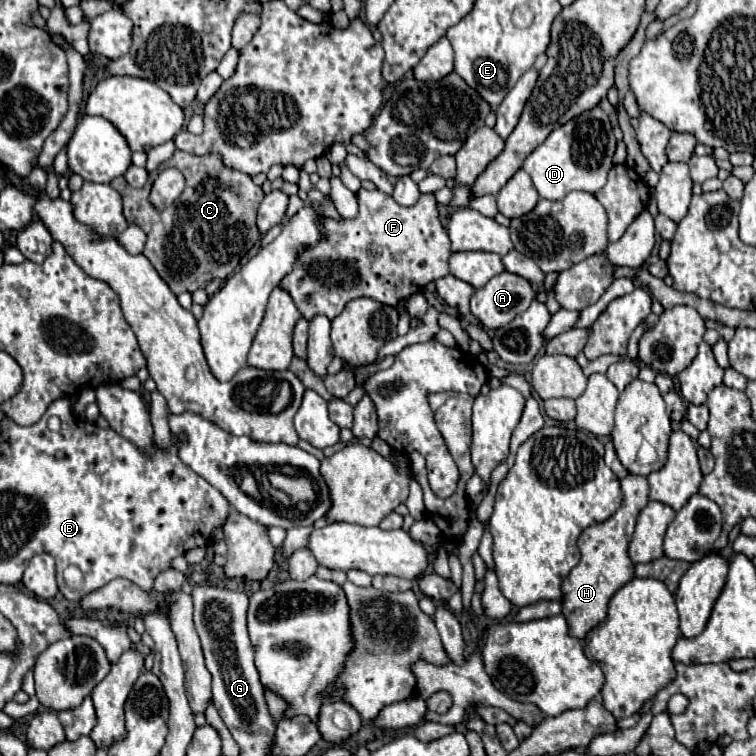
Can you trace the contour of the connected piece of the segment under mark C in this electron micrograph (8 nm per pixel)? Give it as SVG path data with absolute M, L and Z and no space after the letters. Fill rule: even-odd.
M174 151L168 161L150 173L144 187L134 189L124 177L116 177L110 185L120 191L124 199L124 215L128 223L142 227L148 235L144 255L152 261L160 277L176 295L206 287L206 283L214 277L226 279L238 267L242 255L246 255L254 247L256 239L260 239L256 211L264 197L262 187L254 185L248 175L226 167L218 153L198 157L184 151ZM168 167L182 171L186 177L186 189L170 207L156 211L148 203L148 193L158 173Z

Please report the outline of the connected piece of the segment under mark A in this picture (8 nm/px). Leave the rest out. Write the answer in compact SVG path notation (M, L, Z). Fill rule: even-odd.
M504 271L472 295L470 309L472 315L480 319L482 327L494 331L508 325L518 313L526 311L534 295L532 285L524 277Z

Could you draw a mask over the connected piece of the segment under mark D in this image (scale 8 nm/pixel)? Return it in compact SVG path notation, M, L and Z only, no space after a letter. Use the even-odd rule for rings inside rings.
M594 107L554 129L548 135L548 139L528 155L522 169L532 177L540 197L562 201L566 193L574 189L588 193L596 193L598 189L602 189L606 185L606 175L614 165L612 163L614 149L616 149L616 139L612 133L610 117L602 111L602 107ZM574 139L576 139L576 163L572 157Z

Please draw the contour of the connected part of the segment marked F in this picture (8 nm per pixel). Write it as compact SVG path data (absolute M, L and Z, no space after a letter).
M360 189L358 191L358 205L360 205L360 211L358 211L356 219L350 219L350 221L326 219L324 221L324 233L326 233L324 243L304 251L298 257L300 259L298 275L296 275L296 265L294 265L294 271L288 273L280 283L280 287L284 287L292 295L298 311L306 319L312 319L312 315L318 315L318 313L328 315L332 319L334 315L340 313L340 307L332 305L326 299L328 289L338 289L342 295L342 303L348 303L356 297L372 297L380 303L388 303L388 305L396 307L400 313L406 313L398 305L402 299L410 297L416 291L422 291L430 281L438 281L440 277L446 277L450 273L448 271L448 257L452 253L450 239L448 239L448 233L438 219L434 195L430 195L430 193L420 195L416 205L402 207L390 195L386 195L378 189L376 191Z

